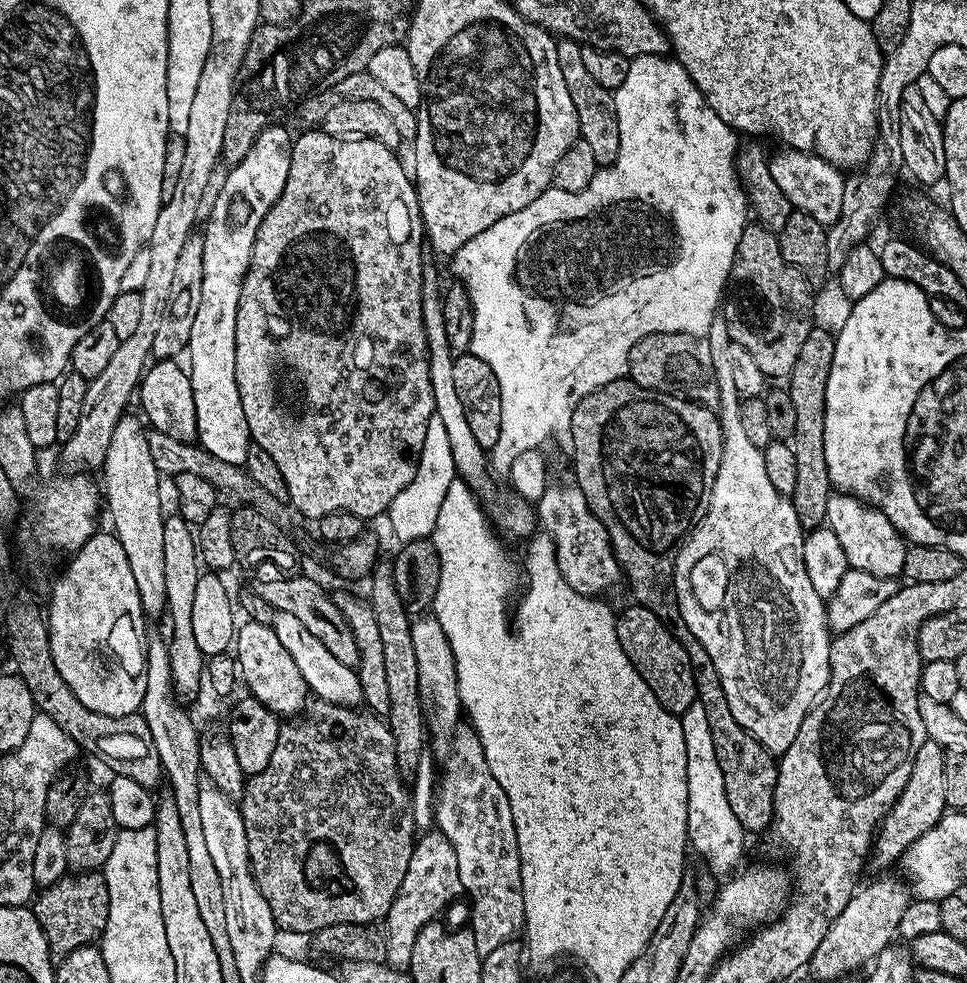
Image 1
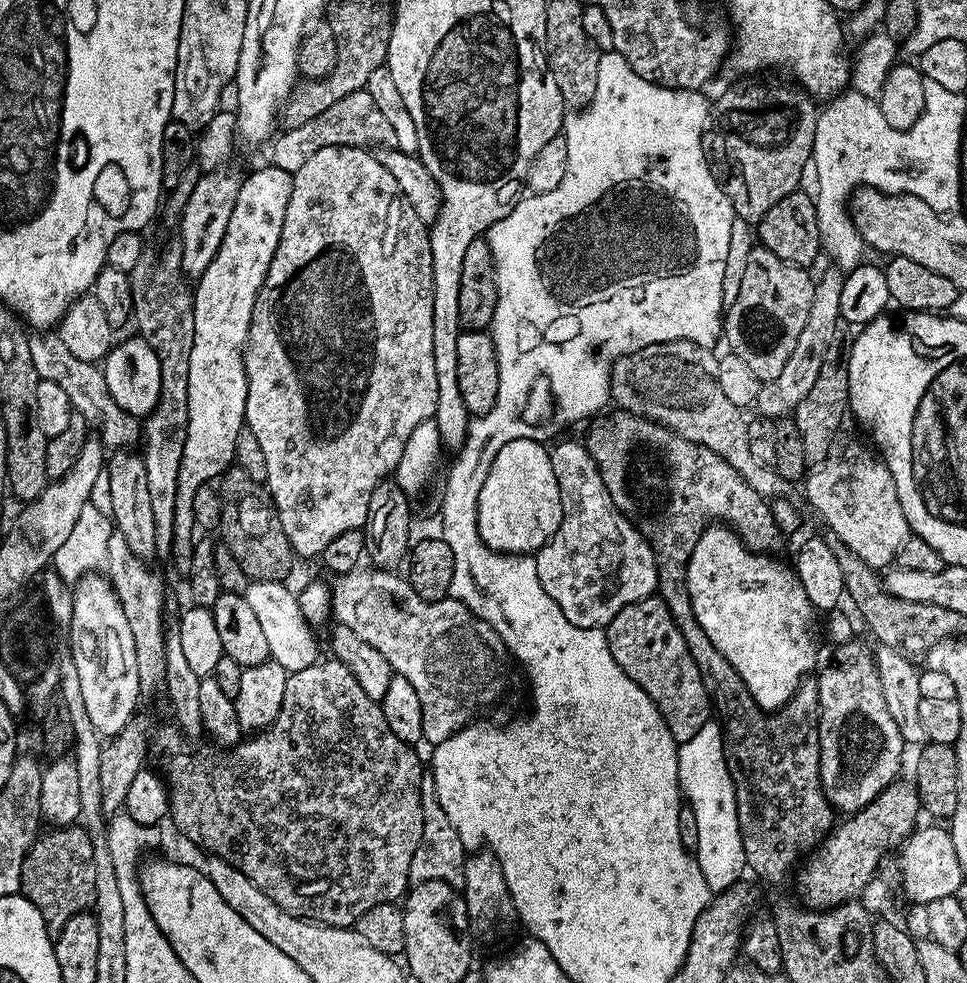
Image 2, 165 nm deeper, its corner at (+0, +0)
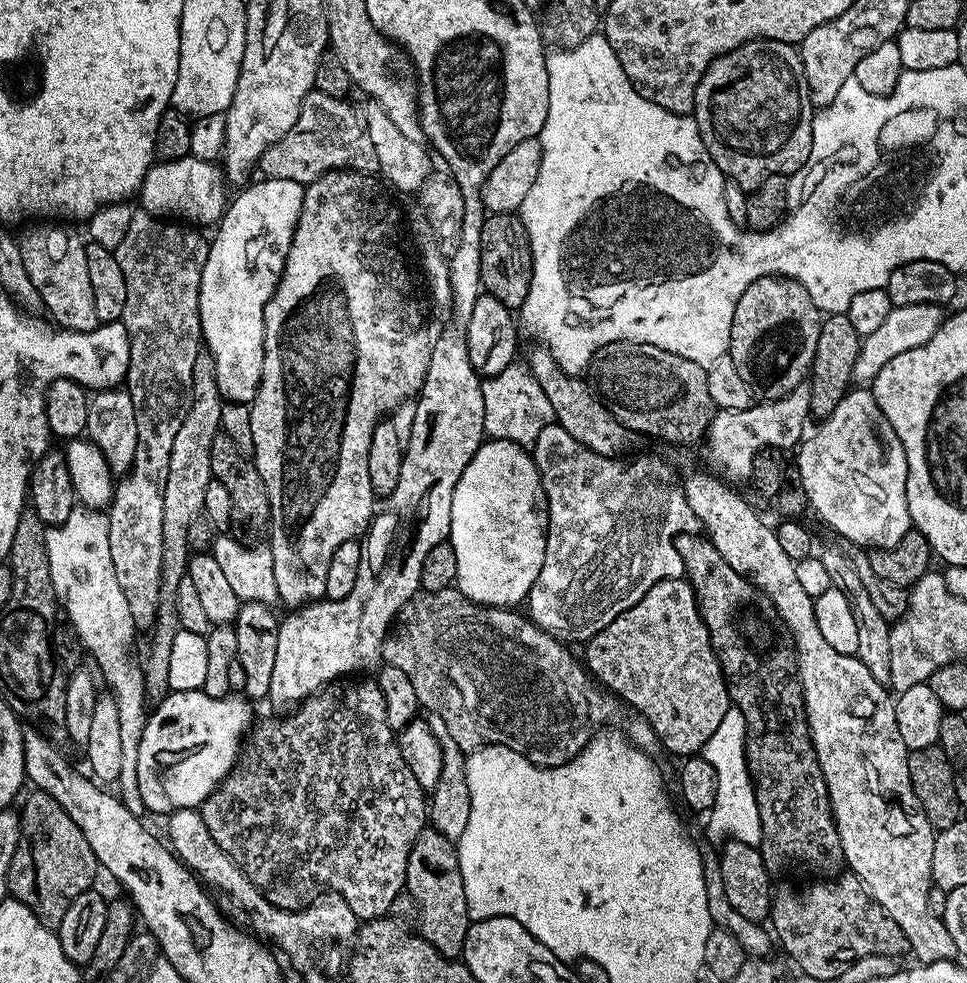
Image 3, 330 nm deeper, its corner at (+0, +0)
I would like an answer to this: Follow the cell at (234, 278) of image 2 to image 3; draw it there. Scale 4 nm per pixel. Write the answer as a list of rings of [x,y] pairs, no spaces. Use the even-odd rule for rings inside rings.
[[[260,178],[260,181],[249,183],[247,187],[236,196],[236,201],[229,203],[224,210],[224,216],[221,218],[218,227],[215,229],[216,237],[211,237],[208,246],[208,257],[206,266],[202,266],[202,286],[200,287],[200,334],[202,337],[203,347],[214,358],[214,374],[218,378],[218,390],[225,401],[234,404],[251,405],[252,400],[256,397],[256,391],[262,378],[262,358],[264,357],[264,311],[278,286],[278,282],[284,273],[284,263],[290,254],[290,246],[294,238],[294,230],[298,218],[302,214],[302,198],[304,197],[305,185],[298,182],[286,182],[286,178]]]

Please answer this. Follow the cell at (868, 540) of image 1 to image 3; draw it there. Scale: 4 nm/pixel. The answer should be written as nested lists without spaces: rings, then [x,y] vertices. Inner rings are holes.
[[[853,387],[838,402],[834,412],[818,425],[820,429],[813,436],[811,433],[795,453],[796,468],[800,471],[798,482],[804,488],[809,509],[816,511],[842,539],[856,544],[852,546],[864,550],[898,546],[905,534],[913,531],[906,498],[906,450],[902,450],[902,442],[894,434],[894,426],[890,426],[886,414],[882,414],[874,394],[867,387]]]

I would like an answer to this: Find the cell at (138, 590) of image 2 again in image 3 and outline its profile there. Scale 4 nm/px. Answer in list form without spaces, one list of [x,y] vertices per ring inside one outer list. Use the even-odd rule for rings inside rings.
[[[136,210],[126,238],[114,250],[127,286],[122,323],[132,345],[126,387],[138,418],[138,450],[131,472],[115,485],[106,515],[114,574],[118,574],[118,586],[126,594],[134,622],[144,630],[151,629],[160,605],[162,510],[170,446],[174,446],[178,426],[188,413],[194,358],[202,351],[200,287],[210,240],[196,232],[195,227],[165,222]]]

